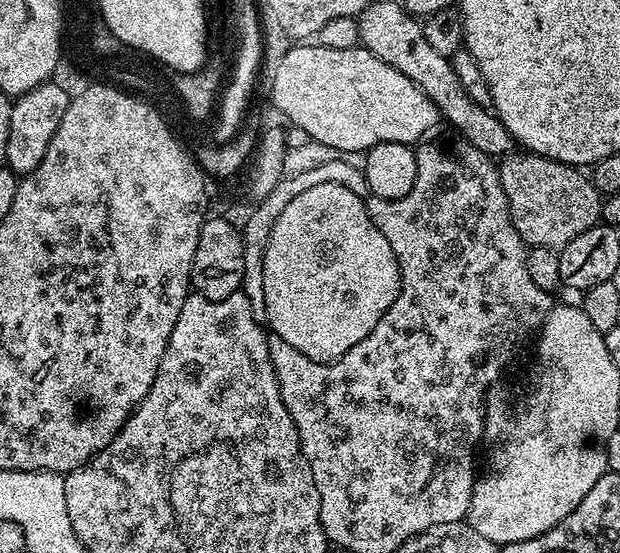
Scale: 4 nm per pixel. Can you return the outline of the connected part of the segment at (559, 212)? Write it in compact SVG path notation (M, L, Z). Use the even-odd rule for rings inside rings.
M513 152L499 159L498 169L510 220L525 247L537 246L559 252L574 240L574 236L582 236L582 232L601 221L602 196L592 187L591 177L584 175L583 178L577 167L537 154Z

